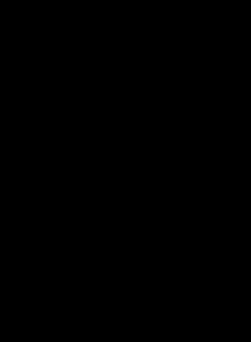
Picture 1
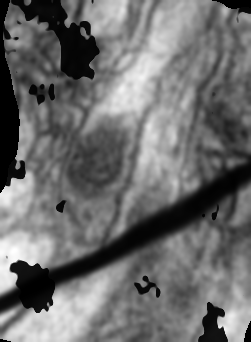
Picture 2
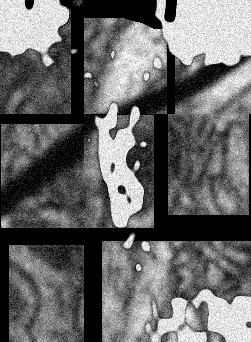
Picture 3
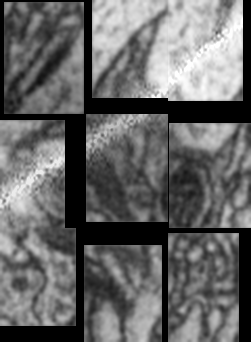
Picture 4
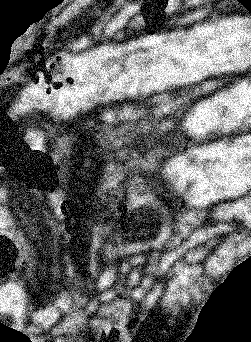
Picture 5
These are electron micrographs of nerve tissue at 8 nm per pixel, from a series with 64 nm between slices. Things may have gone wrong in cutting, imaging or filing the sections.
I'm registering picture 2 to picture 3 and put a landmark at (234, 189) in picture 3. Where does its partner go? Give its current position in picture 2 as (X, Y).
(30, 118)

